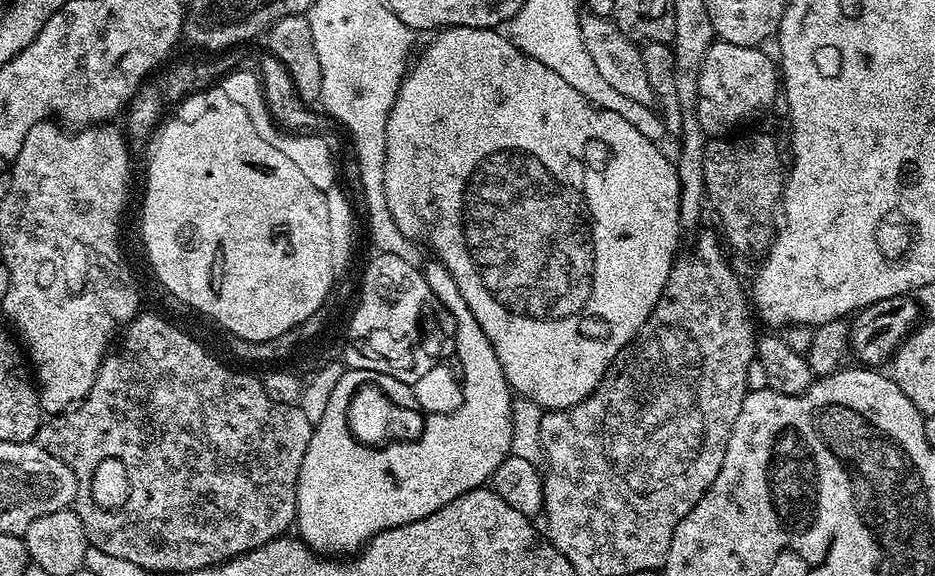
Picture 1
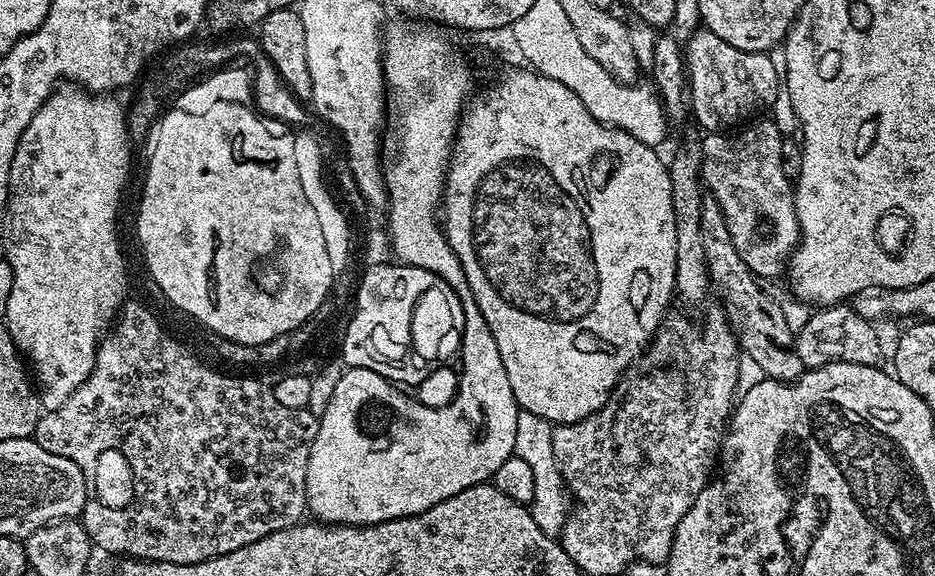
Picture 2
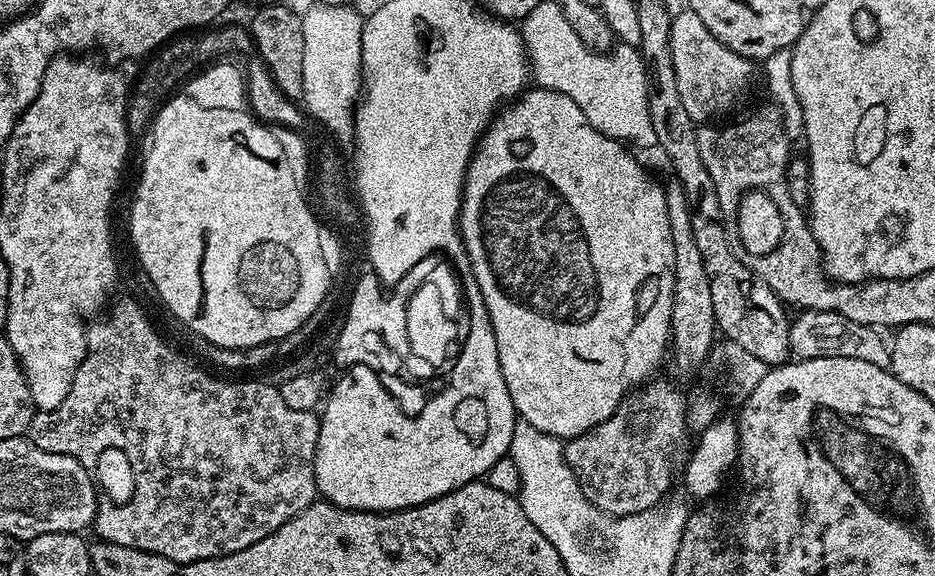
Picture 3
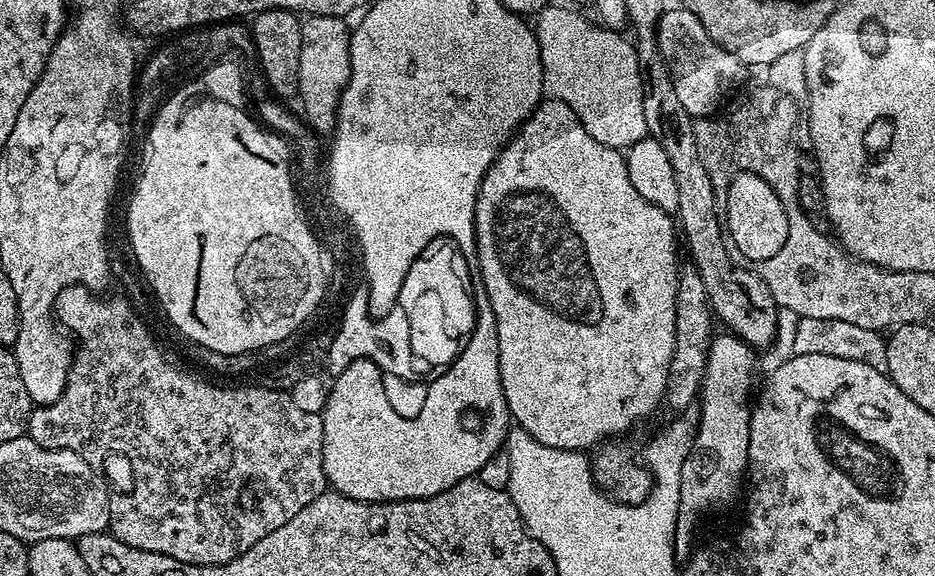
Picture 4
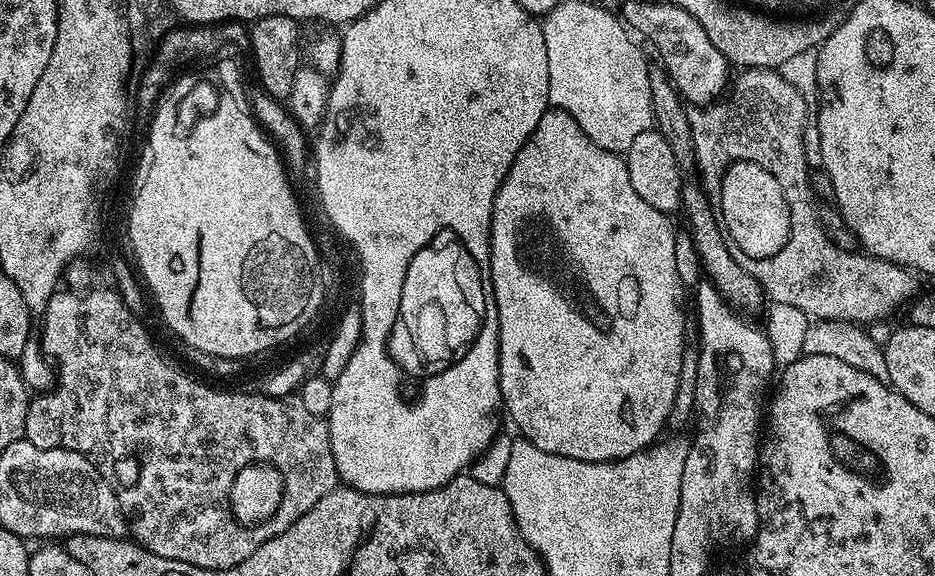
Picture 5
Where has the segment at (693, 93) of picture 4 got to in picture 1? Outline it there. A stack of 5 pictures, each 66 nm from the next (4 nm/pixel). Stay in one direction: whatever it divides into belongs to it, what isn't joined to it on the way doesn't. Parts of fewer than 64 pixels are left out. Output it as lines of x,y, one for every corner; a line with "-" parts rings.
717,39
715,42
709,46
709,49
706,50
705,60
702,62
701,66
701,76
698,78
698,119
701,122
702,130
705,131
705,134
708,138
724,138
729,134
735,133
737,130
735,128
740,128
743,124
748,124
751,120
756,120
768,107
771,106
775,100
778,100
778,93
782,88
782,80
778,75
778,65
774,62
770,62
770,58
766,58
763,47
757,46
751,48
750,46
734,46
734,42
726,42
725,40

